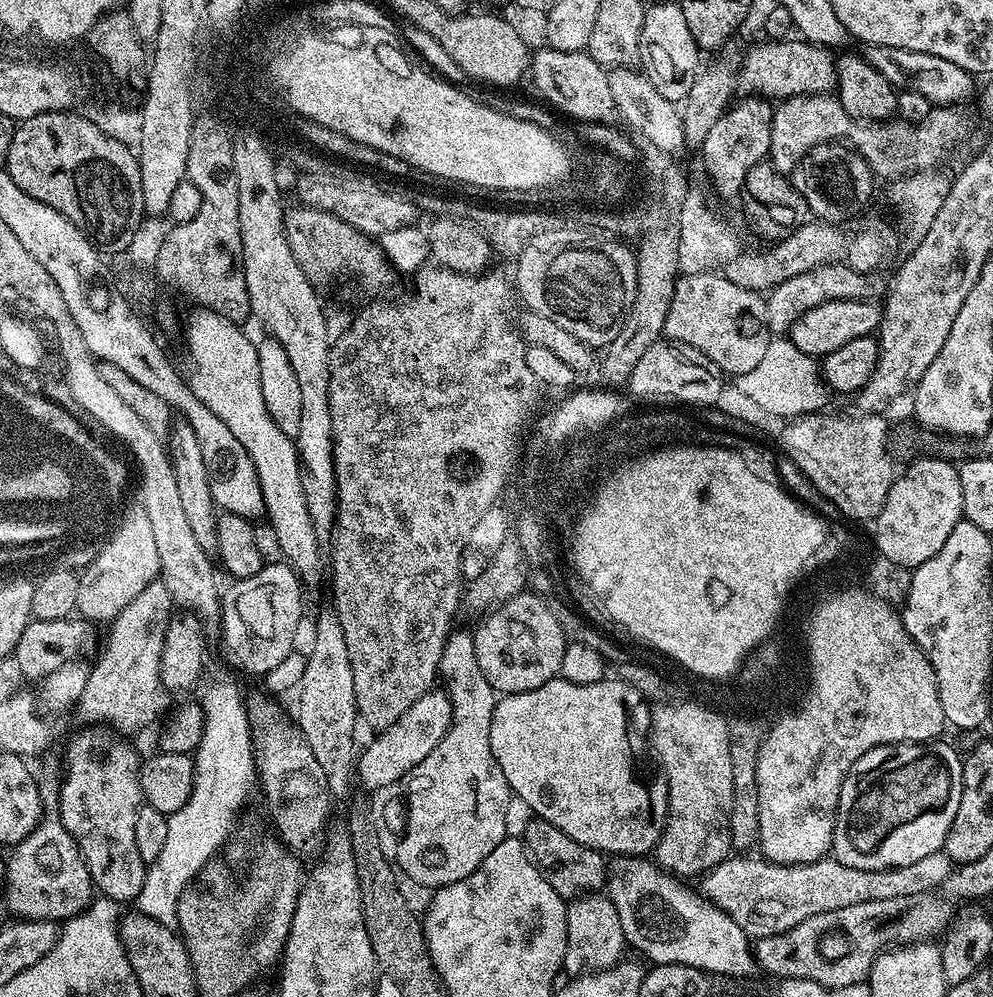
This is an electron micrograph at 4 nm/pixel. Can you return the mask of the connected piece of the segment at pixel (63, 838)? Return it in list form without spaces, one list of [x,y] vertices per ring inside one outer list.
[[[60,780],[43,781],[40,784],[40,802],[42,815],[38,826],[25,840],[11,849],[12,857],[6,860],[8,869],[2,878],[4,884],[4,904],[13,913],[13,917],[22,920],[54,920],[63,922],[79,916],[94,899],[94,885],[90,878],[90,870],[74,842],[74,838],[66,830],[60,820]]]

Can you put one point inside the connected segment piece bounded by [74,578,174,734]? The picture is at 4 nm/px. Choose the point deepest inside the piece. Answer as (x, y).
(124, 691)

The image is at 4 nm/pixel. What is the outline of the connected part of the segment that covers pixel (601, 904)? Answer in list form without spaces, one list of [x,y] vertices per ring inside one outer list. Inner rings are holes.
[[[585,894],[576,897],[568,904],[566,914],[566,954],[563,971],[569,977],[583,976],[589,972],[604,972],[621,963],[620,956],[626,952],[626,941],[622,934],[622,922],[618,922],[618,910],[614,910],[614,902],[606,894]]]

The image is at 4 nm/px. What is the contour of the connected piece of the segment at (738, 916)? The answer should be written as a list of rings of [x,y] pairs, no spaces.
[[[943,850],[926,854],[926,858],[910,862],[910,866],[882,870],[858,870],[854,866],[842,866],[842,862],[834,858],[815,860],[809,864],[774,864],[763,858],[743,858],[740,854],[733,855],[704,873],[698,891],[711,904],[730,914],[730,918],[746,930],[749,938],[789,932],[798,926],[798,922],[814,918],[814,914],[842,910],[842,906],[858,906],[858,902],[882,902],[882,898],[935,893],[954,869],[952,859]]]

